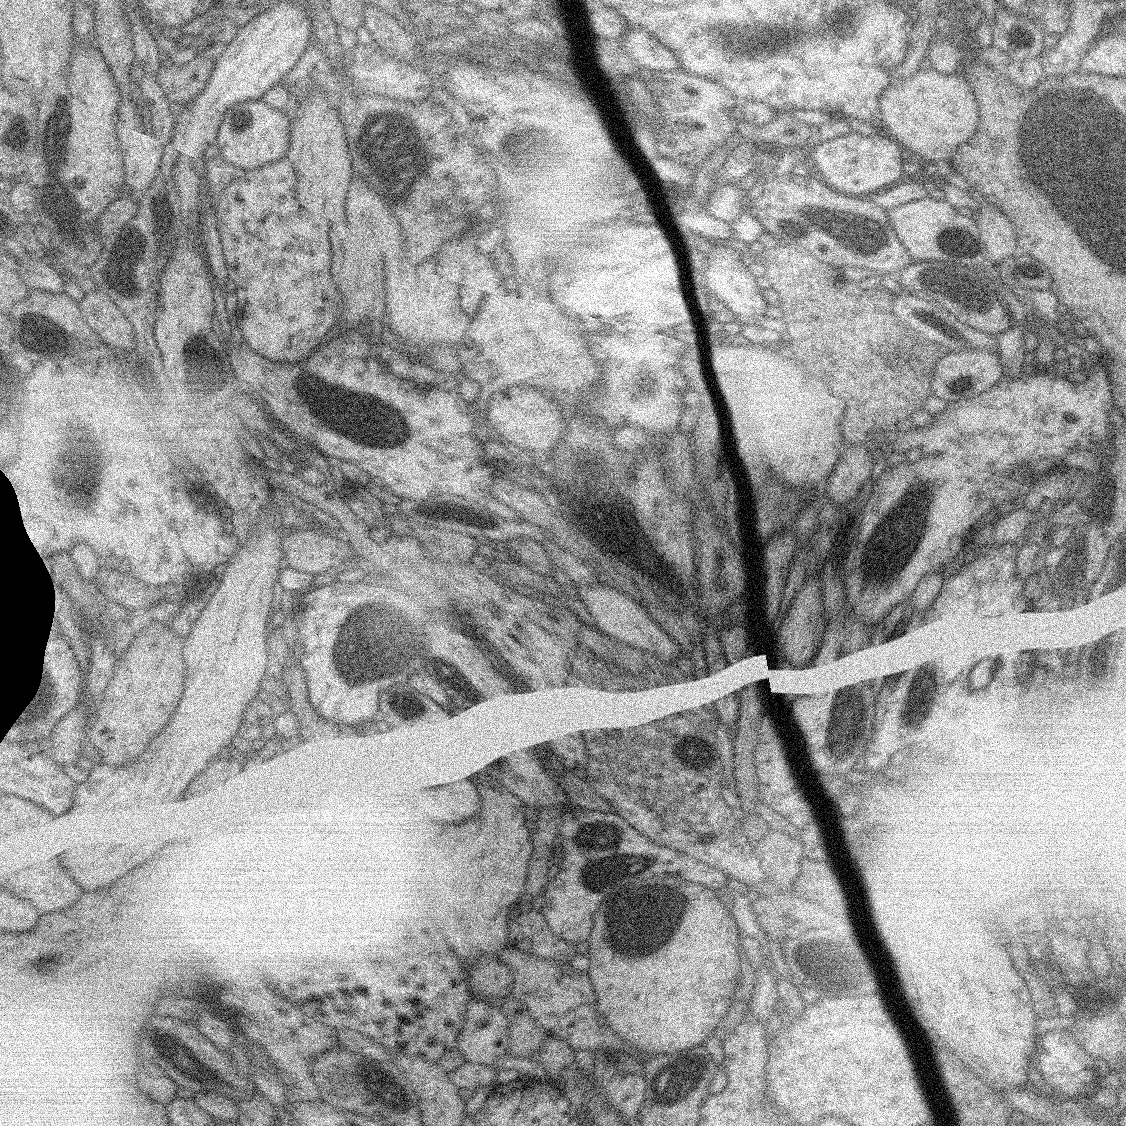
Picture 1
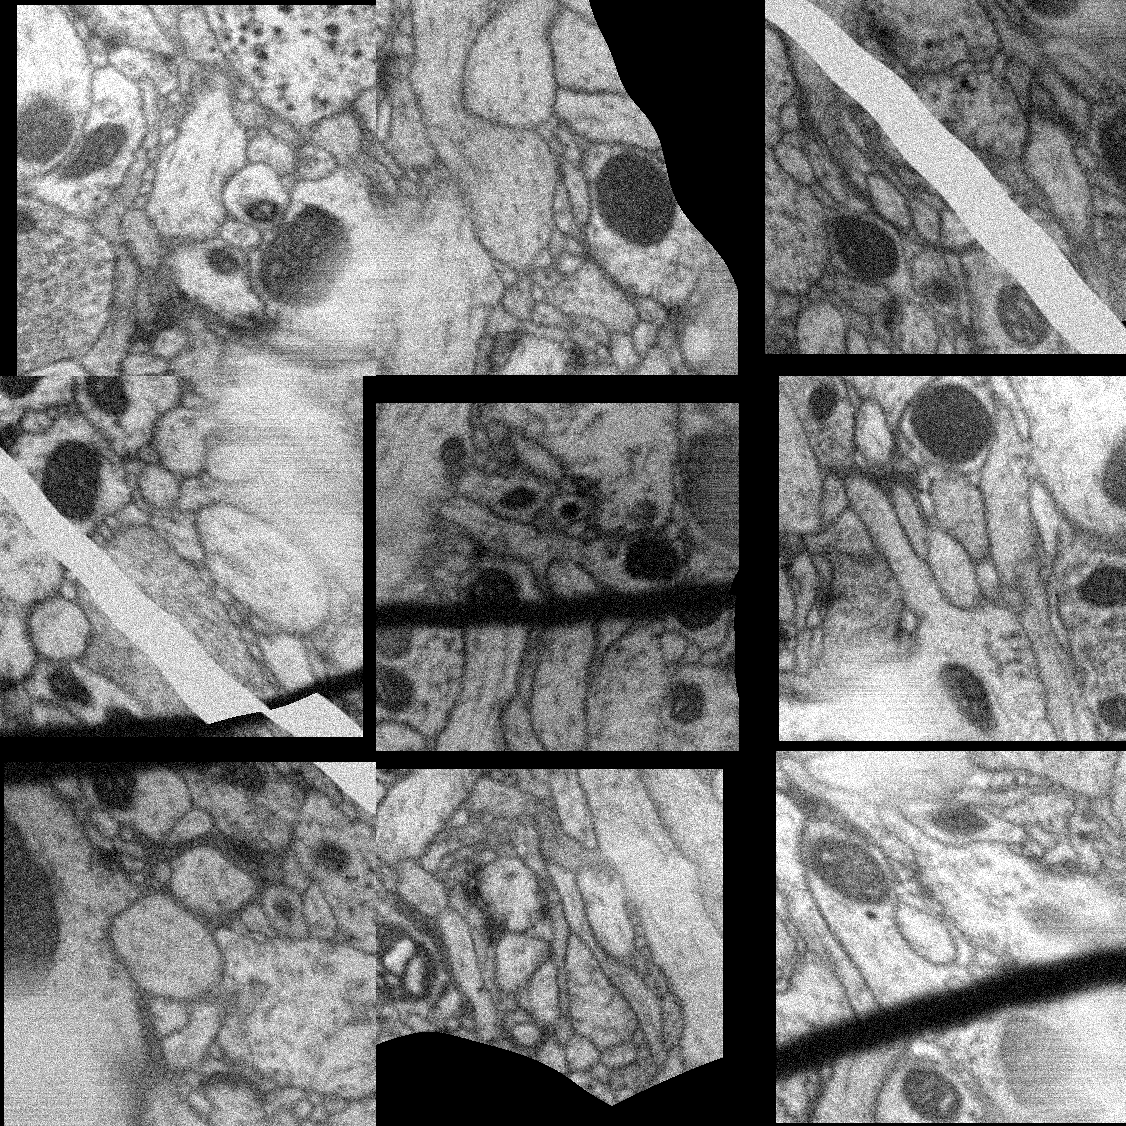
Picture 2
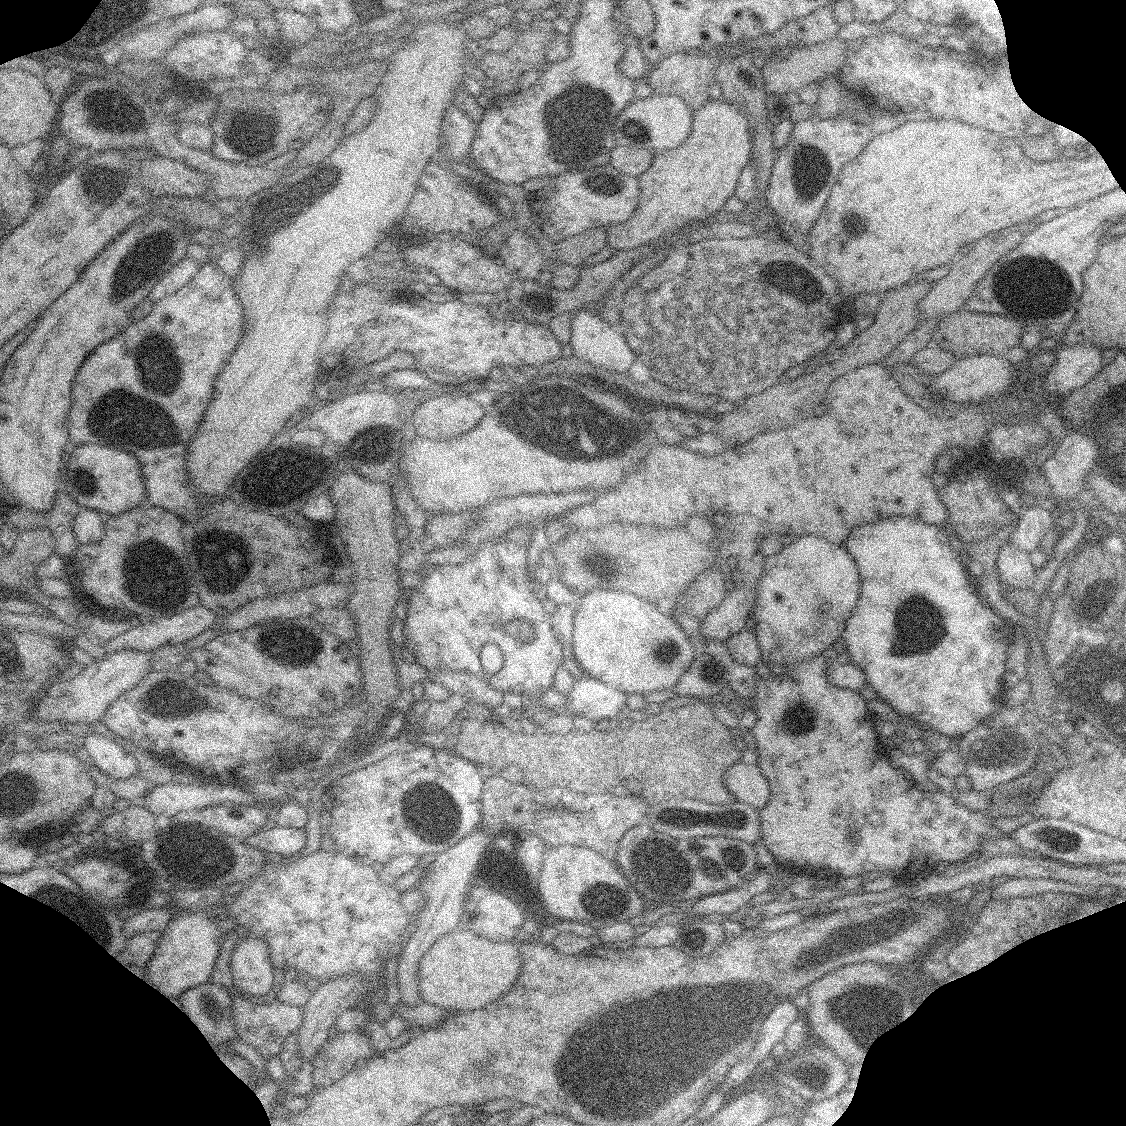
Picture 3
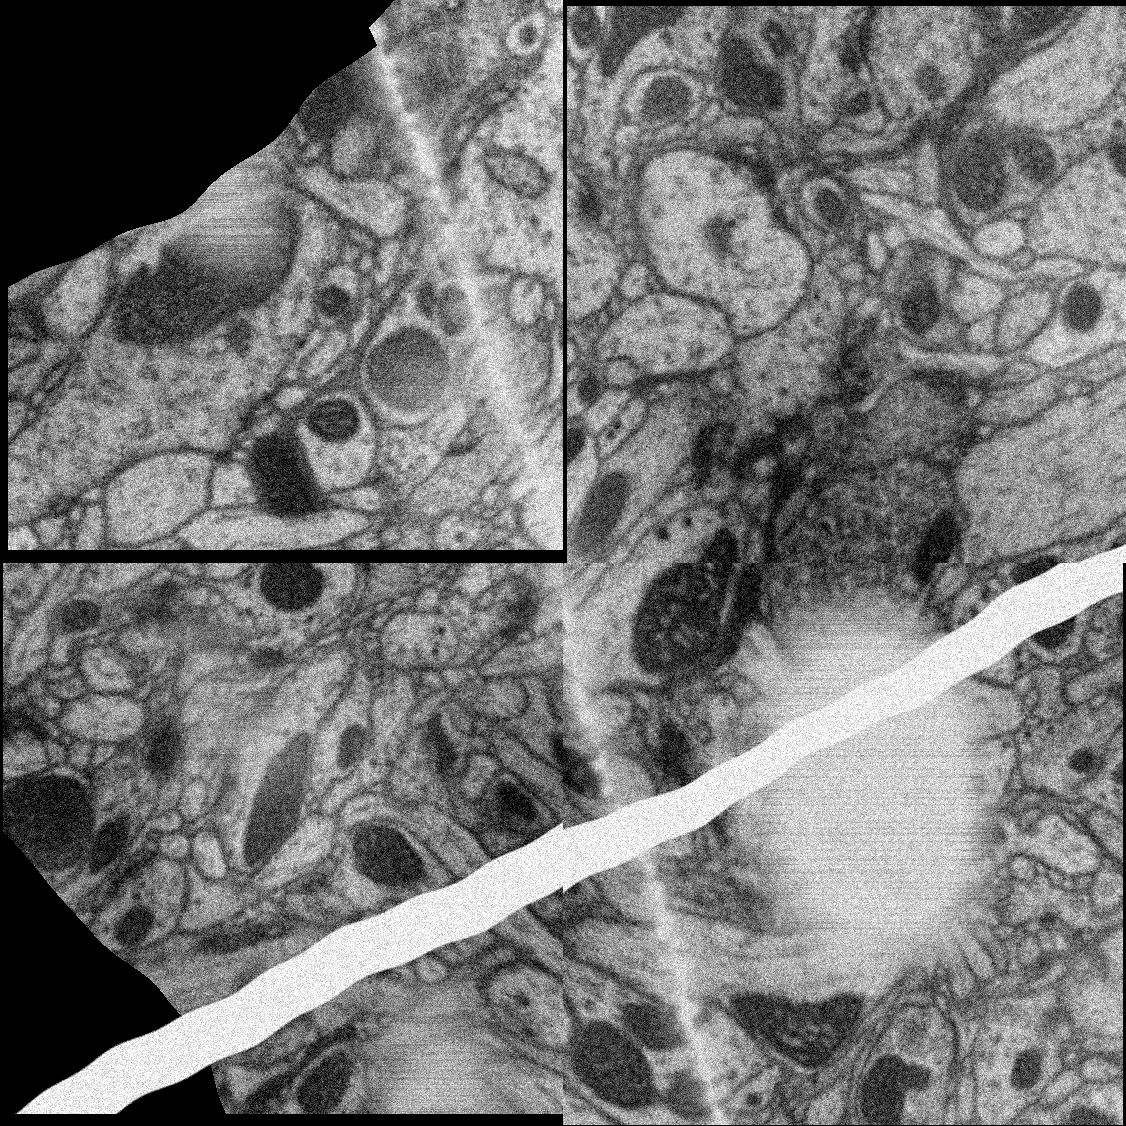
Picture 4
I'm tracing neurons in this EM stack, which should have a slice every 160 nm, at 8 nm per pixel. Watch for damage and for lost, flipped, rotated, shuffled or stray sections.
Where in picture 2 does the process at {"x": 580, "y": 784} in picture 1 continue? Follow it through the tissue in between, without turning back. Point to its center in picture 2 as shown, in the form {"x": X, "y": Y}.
{"x": 107, "y": 220}

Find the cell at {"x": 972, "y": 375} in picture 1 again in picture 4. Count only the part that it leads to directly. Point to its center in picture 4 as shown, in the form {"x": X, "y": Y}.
{"x": 528, "y": 298}

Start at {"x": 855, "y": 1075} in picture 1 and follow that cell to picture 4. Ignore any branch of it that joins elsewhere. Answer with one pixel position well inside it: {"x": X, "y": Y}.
{"x": 1110, "y": 208}

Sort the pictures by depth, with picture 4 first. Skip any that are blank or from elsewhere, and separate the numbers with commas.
4, 3, 2, 1

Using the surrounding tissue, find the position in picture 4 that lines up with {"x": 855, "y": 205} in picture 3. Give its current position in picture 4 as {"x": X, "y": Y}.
{"x": 1050, "y": 512}

